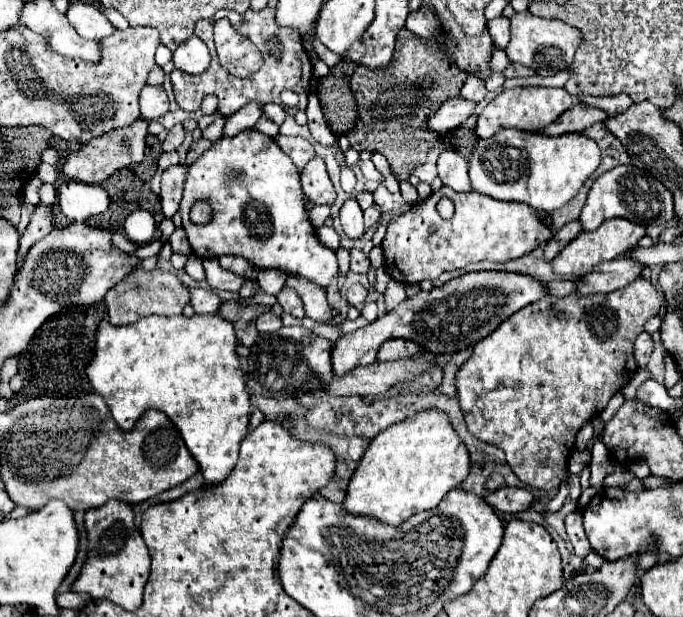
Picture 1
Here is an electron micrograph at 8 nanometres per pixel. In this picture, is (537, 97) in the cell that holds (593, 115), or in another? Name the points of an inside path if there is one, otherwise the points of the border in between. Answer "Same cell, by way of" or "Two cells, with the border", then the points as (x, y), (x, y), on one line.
Two cells, with the border (541, 132), (552, 122), (555, 122), (560, 117), (560, 114), (563, 114), (569, 107), (576, 106), (580, 102)

